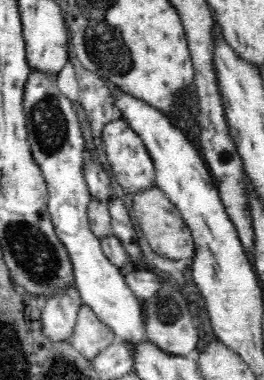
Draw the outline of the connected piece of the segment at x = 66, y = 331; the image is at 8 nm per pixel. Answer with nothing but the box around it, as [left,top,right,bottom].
[42,285,83,342]

